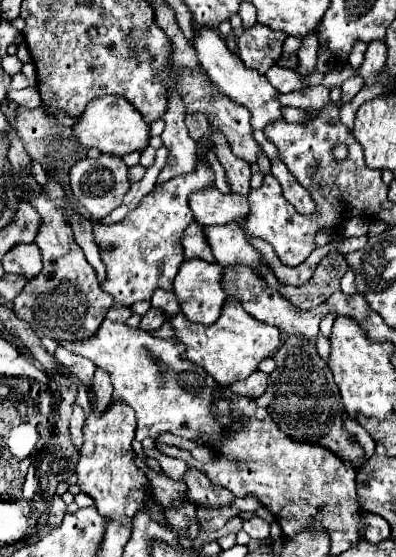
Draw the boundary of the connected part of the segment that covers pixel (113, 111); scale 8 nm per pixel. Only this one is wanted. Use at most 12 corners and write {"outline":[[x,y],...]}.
{"outline":[[119,95],[93,99],[73,125],[85,147],[143,151],[147,123]]}

